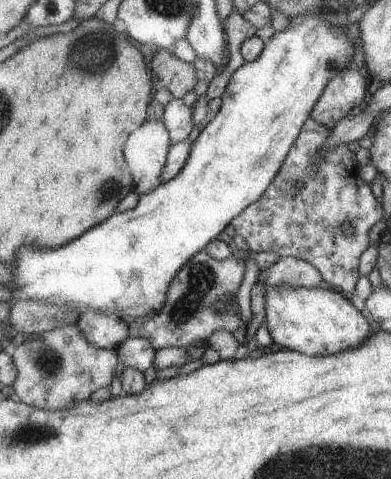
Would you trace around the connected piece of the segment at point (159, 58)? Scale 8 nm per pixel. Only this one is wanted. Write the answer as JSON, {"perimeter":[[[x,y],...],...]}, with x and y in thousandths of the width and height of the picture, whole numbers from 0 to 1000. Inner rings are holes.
{"perimeter":[[[404,104],[384,142],[445,207],[465,207],[506,171],[494,134],[468,129],[435,106]]]}

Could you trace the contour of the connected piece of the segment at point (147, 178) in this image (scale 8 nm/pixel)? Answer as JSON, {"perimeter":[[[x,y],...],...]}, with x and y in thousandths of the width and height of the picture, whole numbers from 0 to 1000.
{"perimeter":[[[386,238],[376,255],[358,263],[320,299],[315,330],[332,359],[345,399],[355,409],[389,403],[419,382],[412,376],[414,355],[427,347],[427,328],[435,311],[435,284],[419,255],[399,251]]]}

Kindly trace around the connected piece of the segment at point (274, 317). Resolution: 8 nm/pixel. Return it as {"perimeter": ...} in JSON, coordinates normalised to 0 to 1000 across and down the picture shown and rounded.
{"perimeter":[[[716,597],[678,614],[680,668],[696,712],[785,743],[841,743],[903,731],[954,701],[959,685],[934,651],[918,651],[867,608],[834,601],[747,603]]]}

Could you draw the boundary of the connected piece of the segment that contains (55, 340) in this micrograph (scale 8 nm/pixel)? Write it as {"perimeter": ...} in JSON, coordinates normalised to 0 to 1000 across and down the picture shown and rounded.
{"perimeter":[[[194,674],[153,681],[51,718],[28,747],[43,770],[43,789],[31,804],[41,833],[120,856],[164,854],[187,839],[230,833],[261,808],[284,806],[304,752],[302,731],[256,729],[228,718]]]}

